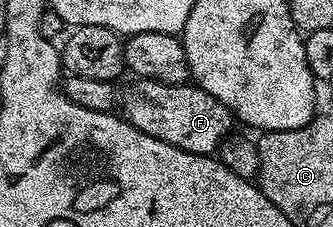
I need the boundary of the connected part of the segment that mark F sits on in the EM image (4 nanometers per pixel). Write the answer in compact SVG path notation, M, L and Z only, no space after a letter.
M141 78L133 82L135 84L121 97L121 115L132 126L136 126L136 130L152 134L152 138L160 138L192 154L208 156L223 147L224 141L231 135L230 127L235 127L236 121L232 113L219 100L212 98L212 94L193 82L165 84Z

